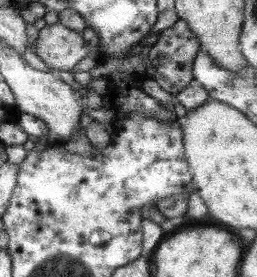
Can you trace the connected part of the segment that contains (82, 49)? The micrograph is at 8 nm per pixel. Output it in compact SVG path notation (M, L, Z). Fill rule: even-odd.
M58 21L37 30L36 55L50 71L69 71L89 52L81 33L66 28Z

